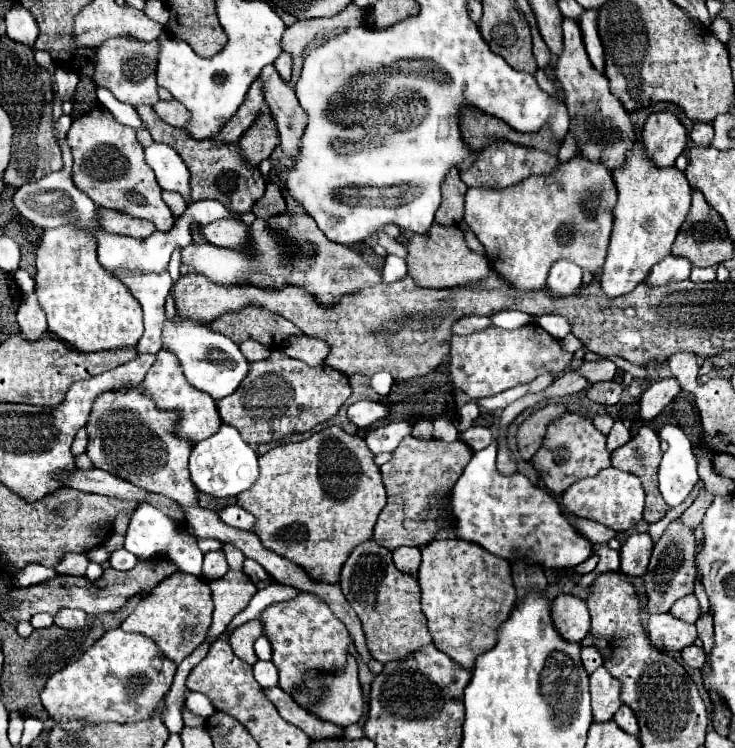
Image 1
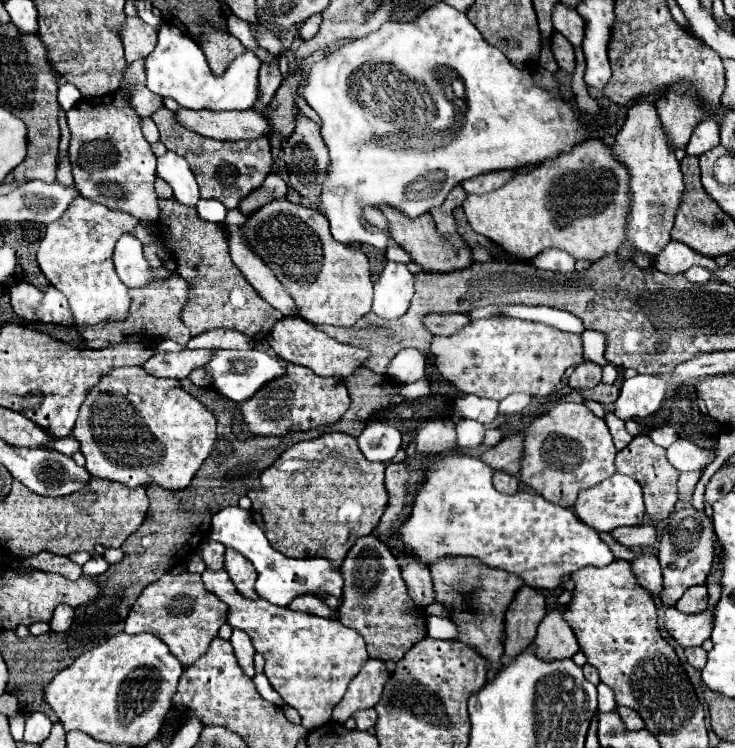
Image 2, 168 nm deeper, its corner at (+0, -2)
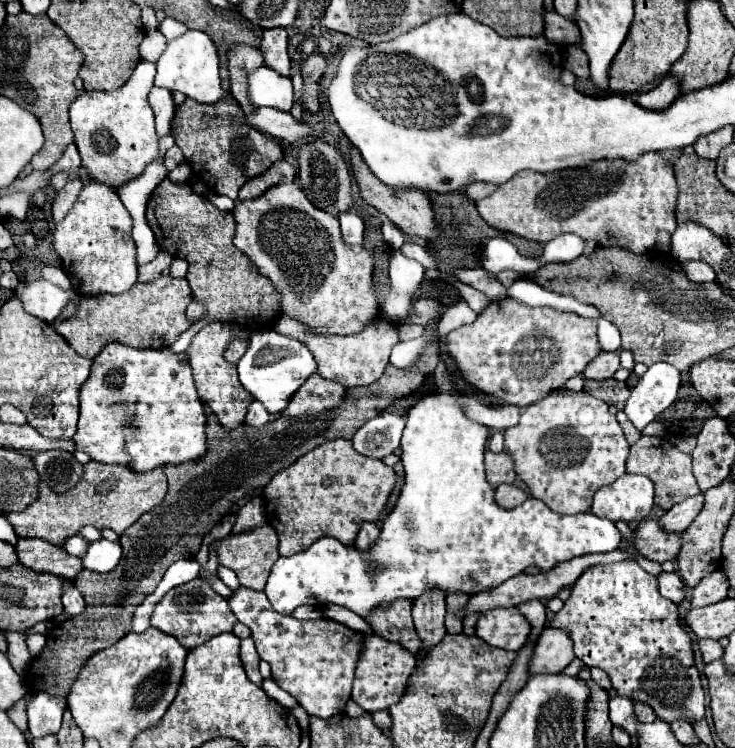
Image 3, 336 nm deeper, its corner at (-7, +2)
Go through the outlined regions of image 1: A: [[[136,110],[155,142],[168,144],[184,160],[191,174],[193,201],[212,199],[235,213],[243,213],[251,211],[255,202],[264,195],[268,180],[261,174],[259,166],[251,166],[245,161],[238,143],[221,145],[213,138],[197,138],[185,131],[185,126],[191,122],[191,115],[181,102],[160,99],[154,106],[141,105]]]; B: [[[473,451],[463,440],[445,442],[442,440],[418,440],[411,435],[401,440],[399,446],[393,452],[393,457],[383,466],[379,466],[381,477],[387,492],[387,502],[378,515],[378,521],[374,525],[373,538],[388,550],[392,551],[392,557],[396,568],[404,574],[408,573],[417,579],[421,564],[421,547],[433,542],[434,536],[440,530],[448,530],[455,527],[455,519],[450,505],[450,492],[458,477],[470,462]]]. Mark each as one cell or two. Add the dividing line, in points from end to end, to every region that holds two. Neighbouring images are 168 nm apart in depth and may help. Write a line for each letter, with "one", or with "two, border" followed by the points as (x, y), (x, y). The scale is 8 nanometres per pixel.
A: two, border (153, 106), (153, 110), (163, 121), (184, 129)
B: two, border (420, 548), (417, 546), (401, 546), (392, 551)

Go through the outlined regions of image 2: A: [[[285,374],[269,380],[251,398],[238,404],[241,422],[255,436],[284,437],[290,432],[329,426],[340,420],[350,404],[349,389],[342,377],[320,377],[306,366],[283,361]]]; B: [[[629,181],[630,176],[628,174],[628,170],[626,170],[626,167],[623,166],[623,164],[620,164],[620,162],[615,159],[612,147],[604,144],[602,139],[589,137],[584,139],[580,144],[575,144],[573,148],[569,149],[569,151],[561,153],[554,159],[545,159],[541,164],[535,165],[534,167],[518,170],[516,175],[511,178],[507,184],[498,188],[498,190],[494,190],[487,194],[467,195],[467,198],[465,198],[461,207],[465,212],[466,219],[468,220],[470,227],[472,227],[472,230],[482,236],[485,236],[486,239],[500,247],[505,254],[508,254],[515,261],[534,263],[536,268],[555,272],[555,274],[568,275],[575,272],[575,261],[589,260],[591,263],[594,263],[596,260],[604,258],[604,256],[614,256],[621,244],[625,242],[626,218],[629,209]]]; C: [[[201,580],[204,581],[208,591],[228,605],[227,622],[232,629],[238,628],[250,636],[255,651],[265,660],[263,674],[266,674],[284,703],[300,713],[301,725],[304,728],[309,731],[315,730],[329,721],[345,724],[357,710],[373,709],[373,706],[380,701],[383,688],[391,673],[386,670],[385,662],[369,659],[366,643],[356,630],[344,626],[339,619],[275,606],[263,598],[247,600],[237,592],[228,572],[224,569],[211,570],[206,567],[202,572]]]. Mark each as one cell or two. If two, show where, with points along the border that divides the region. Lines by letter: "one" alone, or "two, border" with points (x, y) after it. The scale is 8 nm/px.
A: one
B: two, border (575, 260), (563, 250), (548, 248), (544, 249), (533, 262)
C: two, border (368, 658), (349, 681), (342, 697), (332, 709), (331, 720)

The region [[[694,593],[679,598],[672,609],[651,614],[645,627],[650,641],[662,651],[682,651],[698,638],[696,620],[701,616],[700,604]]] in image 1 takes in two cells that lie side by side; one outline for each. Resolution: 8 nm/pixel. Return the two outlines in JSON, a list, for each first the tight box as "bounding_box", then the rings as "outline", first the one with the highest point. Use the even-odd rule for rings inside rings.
[{"bounding_box":[669,593,701,623],"outline":[[[694,593],[688,594],[679,598],[669,612],[676,618],[684,620],[684,622],[695,623],[698,617],[701,616],[700,604],[698,602]]]},{"bounding_box":[645,611,698,651],"outline":[[[669,611],[651,614],[649,617],[645,629],[653,646],[658,650],[682,651],[698,638],[695,623],[684,622]]]}]

